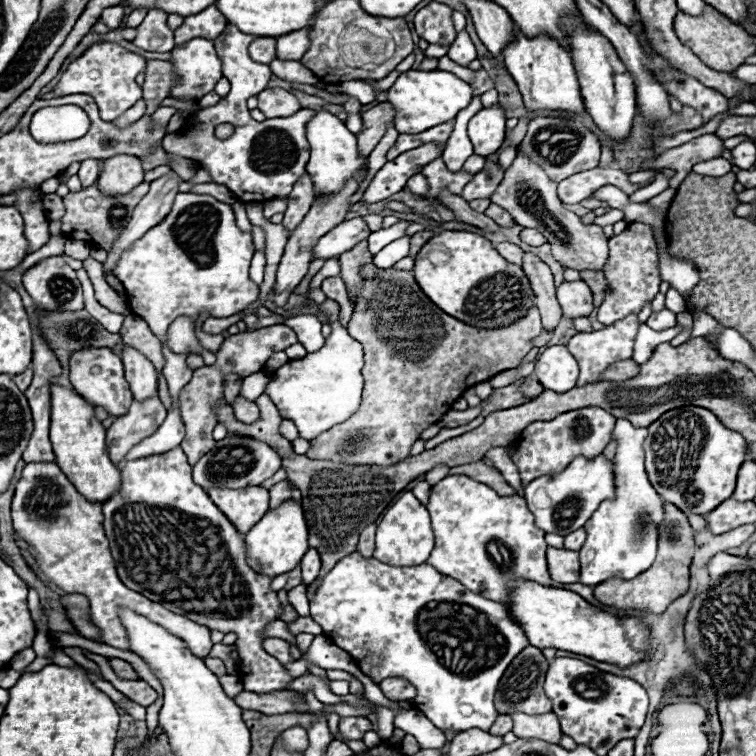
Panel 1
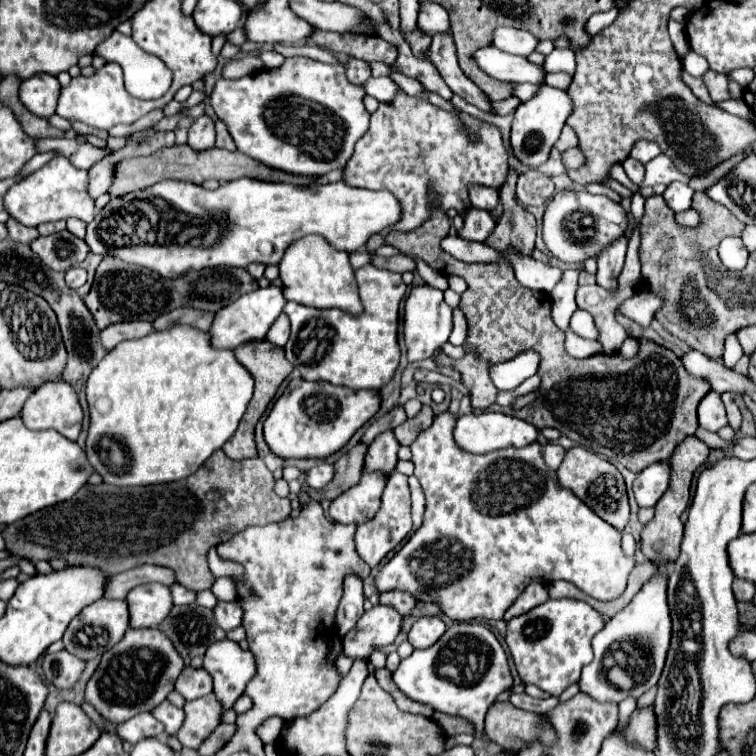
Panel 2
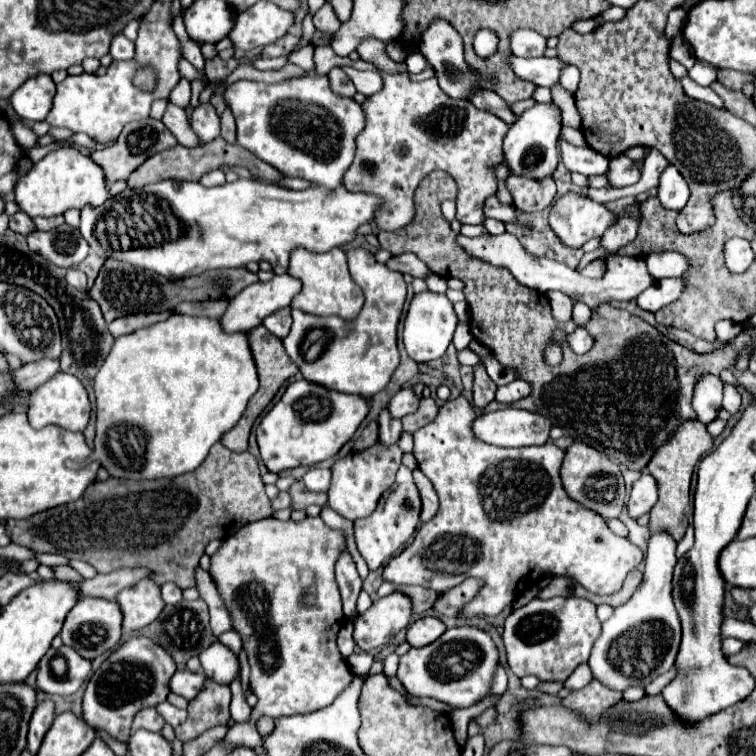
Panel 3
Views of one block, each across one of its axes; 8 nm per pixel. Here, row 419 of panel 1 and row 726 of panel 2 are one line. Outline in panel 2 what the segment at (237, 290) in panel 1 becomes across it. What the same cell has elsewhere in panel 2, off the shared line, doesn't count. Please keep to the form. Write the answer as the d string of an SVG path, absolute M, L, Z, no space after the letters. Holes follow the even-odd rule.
M164 700L160 706L156 706L152 710L152 714L164 722L166 726L166 734L176 734L184 722L184 710L182 708L176 708L174 704L170 704L168 700Z

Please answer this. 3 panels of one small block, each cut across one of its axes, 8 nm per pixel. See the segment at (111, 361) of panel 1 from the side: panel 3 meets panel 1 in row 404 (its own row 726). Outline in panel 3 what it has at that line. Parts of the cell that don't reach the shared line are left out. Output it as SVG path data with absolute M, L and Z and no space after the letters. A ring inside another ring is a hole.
M134 636L116 648L104 664L92 674L84 692L84 720L94 728L102 728L114 738L126 742L130 724L136 712L156 706L166 700L170 692L170 678L176 672L174 658L156 642L146 636Z

